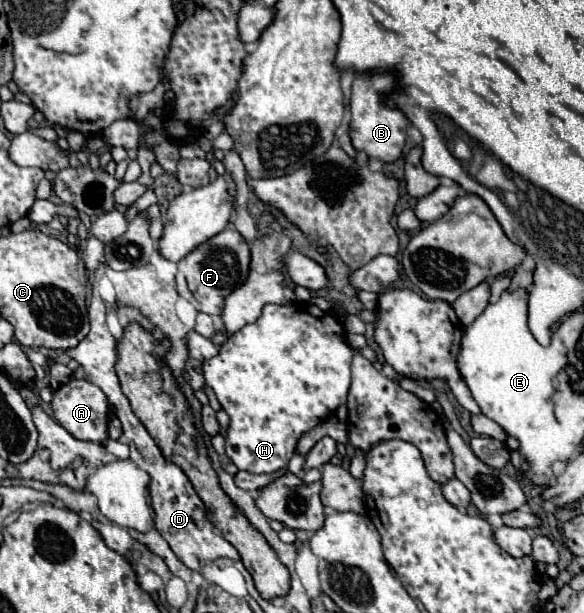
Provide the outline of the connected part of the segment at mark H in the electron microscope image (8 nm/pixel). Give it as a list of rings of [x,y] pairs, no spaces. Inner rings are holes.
[[[293,303],[293,305],[267,305],[263,309],[263,315],[255,321],[255,323],[249,323],[245,325],[243,329],[239,329],[235,335],[231,335],[227,339],[227,343],[221,347],[221,353],[219,357],[213,357],[211,361],[205,361],[203,363],[203,375],[205,375],[205,381],[207,385],[215,391],[221,407],[229,413],[231,417],[231,425],[227,429],[227,443],[225,443],[225,451],[227,451],[227,457],[231,463],[235,463],[241,471],[249,471],[249,473],[273,473],[273,471],[279,471],[279,469],[287,469],[287,463],[291,459],[291,455],[295,453],[295,447],[297,447],[297,441],[309,431],[313,429],[315,425],[323,423],[325,419],[329,419],[339,405],[347,403],[347,391],[349,391],[349,385],[351,385],[351,371],[349,371],[349,365],[351,365],[351,359],[355,355],[355,351],[345,343],[345,329],[341,325],[341,321],[337,319],[337,315],[333,311],[321,311],[319,307],[315,307],[313,303]]]

